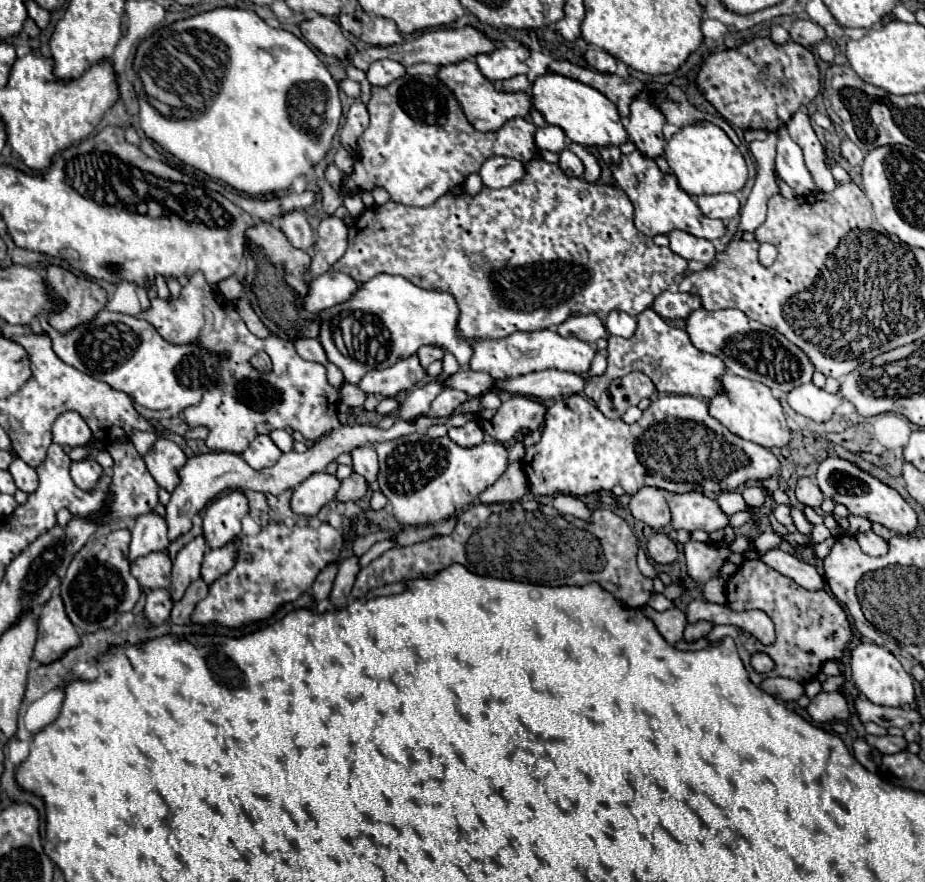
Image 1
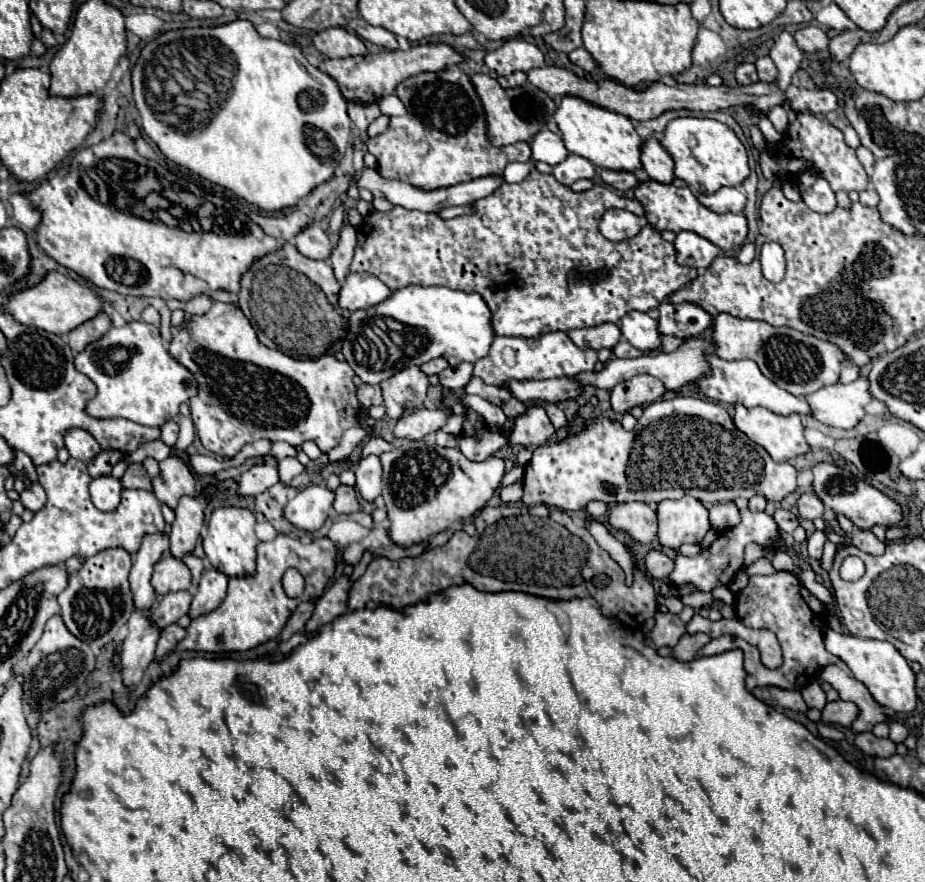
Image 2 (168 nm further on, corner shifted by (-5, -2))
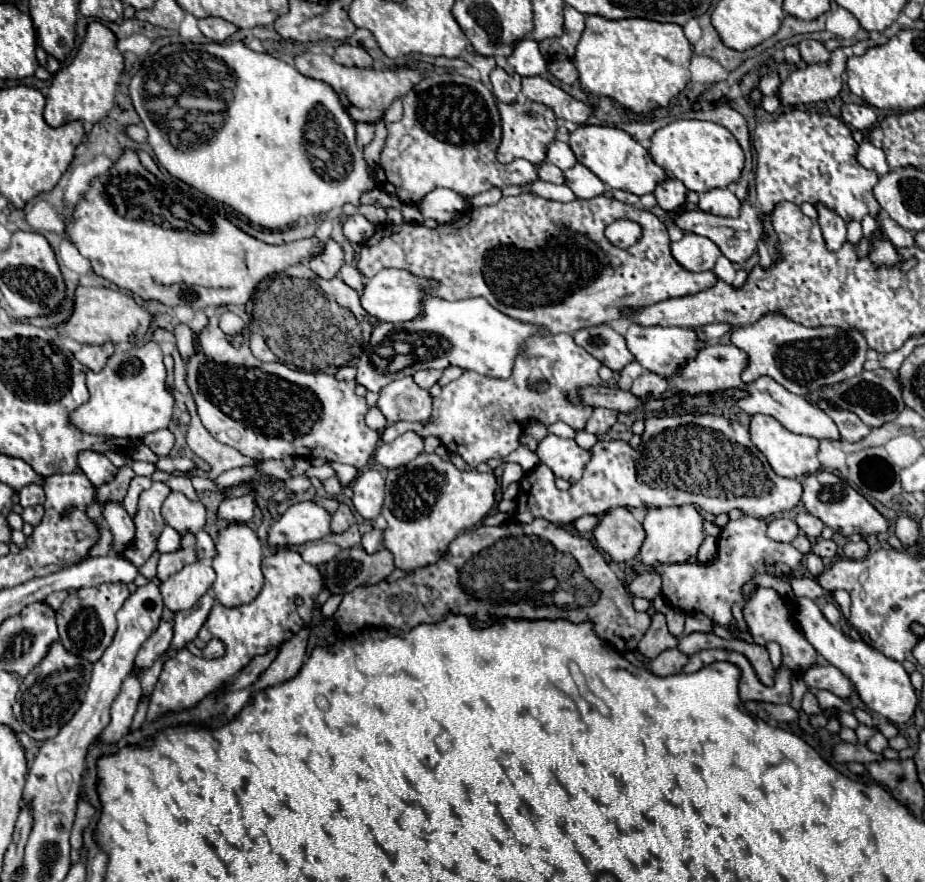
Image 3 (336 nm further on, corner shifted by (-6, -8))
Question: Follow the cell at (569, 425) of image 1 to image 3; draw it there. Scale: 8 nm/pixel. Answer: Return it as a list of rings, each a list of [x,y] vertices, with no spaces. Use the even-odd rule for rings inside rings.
[[[683,413],[683,415],[663,415],[663,417],[647,417],[645,431],[641,435],[639,449],[631,447],[621,439],[597,441],[595,447],[589,449],[591,459],[583,471],[583,477],[571,485],[569,491],[559,491],[555,487],[555,475],[547,465],[537,465],[533,471],[523,475],[519,481],[517,493],[517,509],[515,521],[529,523],[535,517],[543,517],[551,523],[573,523],[581,515],[593,513],[603,515],[615,507],[637,507],[637,509],[653,509],[653,507],[669,507],[669,505],[697,505],[707,513],[719,515],[729,513],[731,509],[743,509],[751,517],[767,517],[785,509],[793,509],[801,501],[801,483],[797,479],[777,477],[765,455],[751,443],[749,431],[737,421],[729,421],[721,415],[713,413]]]

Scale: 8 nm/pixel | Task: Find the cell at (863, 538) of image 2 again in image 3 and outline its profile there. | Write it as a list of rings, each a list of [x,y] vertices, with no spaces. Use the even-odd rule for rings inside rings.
[[[863,539],[857,541],[857,543],[849,541],[849,543],[845,545],[845,555],[847,555],[849,559],[863,559],[863,557],[867,557],[867,553],[869,553],[869,545],[867,545]]]

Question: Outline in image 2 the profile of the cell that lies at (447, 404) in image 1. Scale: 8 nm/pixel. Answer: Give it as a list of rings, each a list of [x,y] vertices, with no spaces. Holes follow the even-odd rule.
[[[418,409],[408,415],[402,415],[394,427],[394,437],[400,441],[420,441],[428,433],[438,431],[446,423],[448,415],[436,409]]]

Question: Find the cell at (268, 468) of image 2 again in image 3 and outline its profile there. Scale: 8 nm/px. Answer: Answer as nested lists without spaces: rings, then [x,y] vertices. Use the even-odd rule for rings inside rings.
[[[249,487],[247,493],[239,495],[239,497],[227,497],[221,501],[219,505],[219,517],[225,521],[235,521],[235,523],[247,523],[253,517],[255,511],[255,487]]]

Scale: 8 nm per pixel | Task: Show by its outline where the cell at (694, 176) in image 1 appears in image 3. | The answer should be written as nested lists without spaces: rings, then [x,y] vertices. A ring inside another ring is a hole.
[[[673,121],[655,133],[651,143],[649,153],[653,161],[695,193],[705,193],[709,189],[727,187],[729,183],[739,181],[745,165],[743,151],[731,131],[711,121]]]

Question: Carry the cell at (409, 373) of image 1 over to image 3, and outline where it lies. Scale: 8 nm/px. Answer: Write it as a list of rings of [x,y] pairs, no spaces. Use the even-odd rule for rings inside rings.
[[[403,377],[381,389],[377,407],[389,423],[427,421],[431,417],[431,395],[421,389],[413,377]]]

